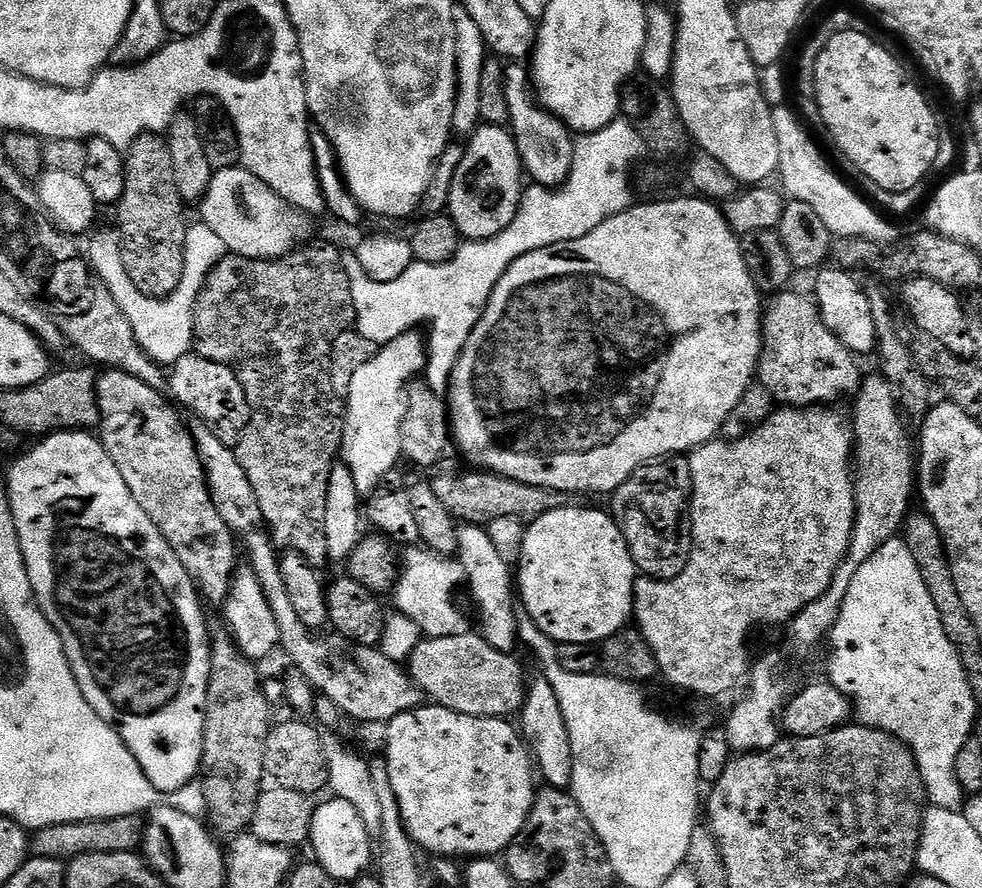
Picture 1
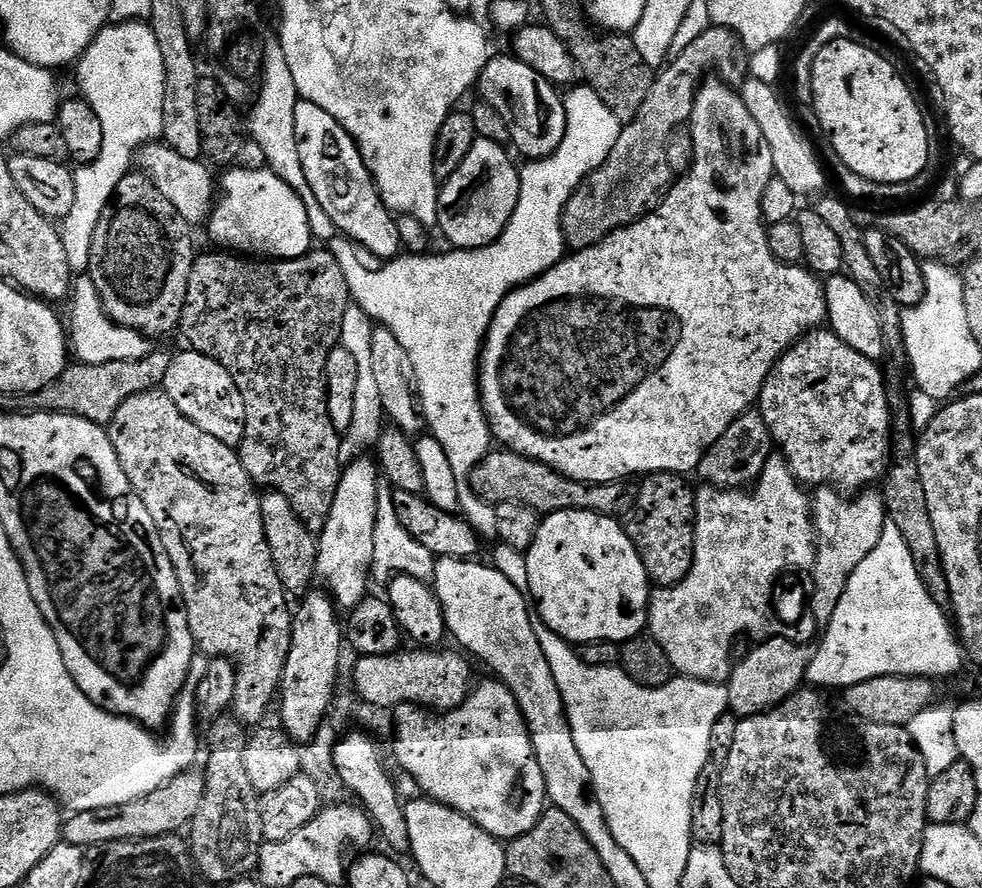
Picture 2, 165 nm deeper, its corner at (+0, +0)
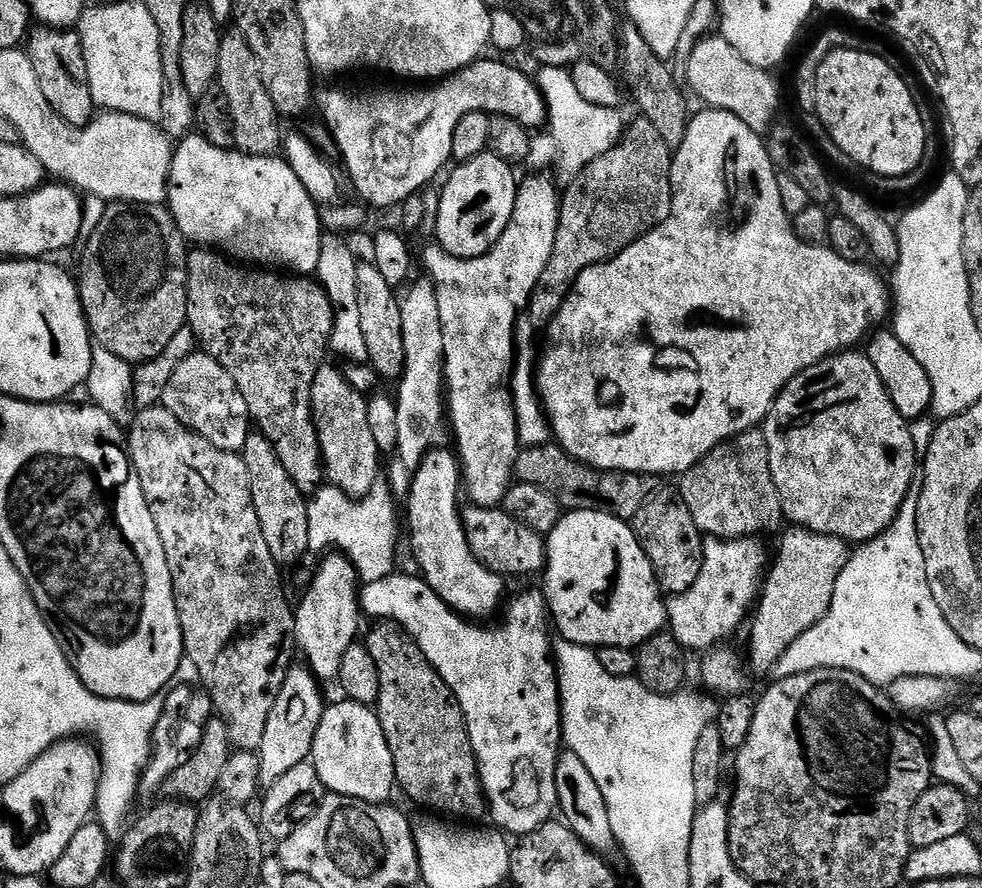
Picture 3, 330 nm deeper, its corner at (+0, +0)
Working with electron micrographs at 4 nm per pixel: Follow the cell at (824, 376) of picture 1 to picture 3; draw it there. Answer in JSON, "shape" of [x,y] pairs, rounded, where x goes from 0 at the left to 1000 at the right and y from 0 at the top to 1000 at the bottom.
{"shape":[[[865,394],[852,396],[850,401],[843,401],[837,408],[817,417],[802,434],[790,445],[781,471],[778,472],[776,485],[780,493],[780,502],[784,511],[784,534],[788,534],[788,547],[792,547],[794,573],[798,575],[798,586],[803,591],[813,595],[823,595],[826,599],[848,604],[854,608],[864,609],[865,614],[875,615],[883,613],[894,601],[901,599],[910,588],[927,547],[935,536],[935,509],[933,514],[933,495],[929,492],[926,474],[910,457],[898,426],[894,426],[894,417],[890,417],[890,408],[879,395]]]}

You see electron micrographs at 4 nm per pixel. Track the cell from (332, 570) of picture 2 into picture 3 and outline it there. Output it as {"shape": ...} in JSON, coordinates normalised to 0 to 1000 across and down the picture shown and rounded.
{"shape":[[[334,624],[329,627],[326,641],[310,672],[299,685],[301,696],[300,729],[310,738],[309,747],[322,760],[323,766],[341,767],[346,759],[348,736],[364,724],[369,699],[367,669],[363,639],[349,624]]]}

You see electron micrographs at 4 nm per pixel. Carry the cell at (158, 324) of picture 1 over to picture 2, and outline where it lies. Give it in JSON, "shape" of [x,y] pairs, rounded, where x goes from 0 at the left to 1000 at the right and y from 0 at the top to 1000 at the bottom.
{"shape":[[[81,313],[76,316],[75,328],[71,333],[73,342],[73,365],[71,360],[71,396],[80,409],[103,410],[104,408],[124,408],[149,403],[157,395],[157,387],[146,374],[137,374],[117,365],[106,352],[102,343],[102,332],[92,313]]]}

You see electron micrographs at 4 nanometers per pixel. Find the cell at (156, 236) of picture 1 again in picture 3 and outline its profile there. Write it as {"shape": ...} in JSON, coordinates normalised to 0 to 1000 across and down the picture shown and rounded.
{"shape":[[[114,227],[107,233],[104,241],[104,250],[100,250],[97,261],[91,268],[90,276],[86,279],[86,294],[81,297],[81,311],[79,310],[79,323],[81,325],[81,339],[86,346],[86,356],[90,359],[90,367],[94,375],[95,384],[101,391],[112,394],[112,399],[120,399],[128,409],[135,412],[148,410],[151,405],[161,403],[165,394],[173,386],[173,381],[181,376],[181,372],[189,368],[191,363],[191,286],[193,275],[188,270],[182,259],[178,247],[170,233],[162,230],[127,230],[125,227]]]}

